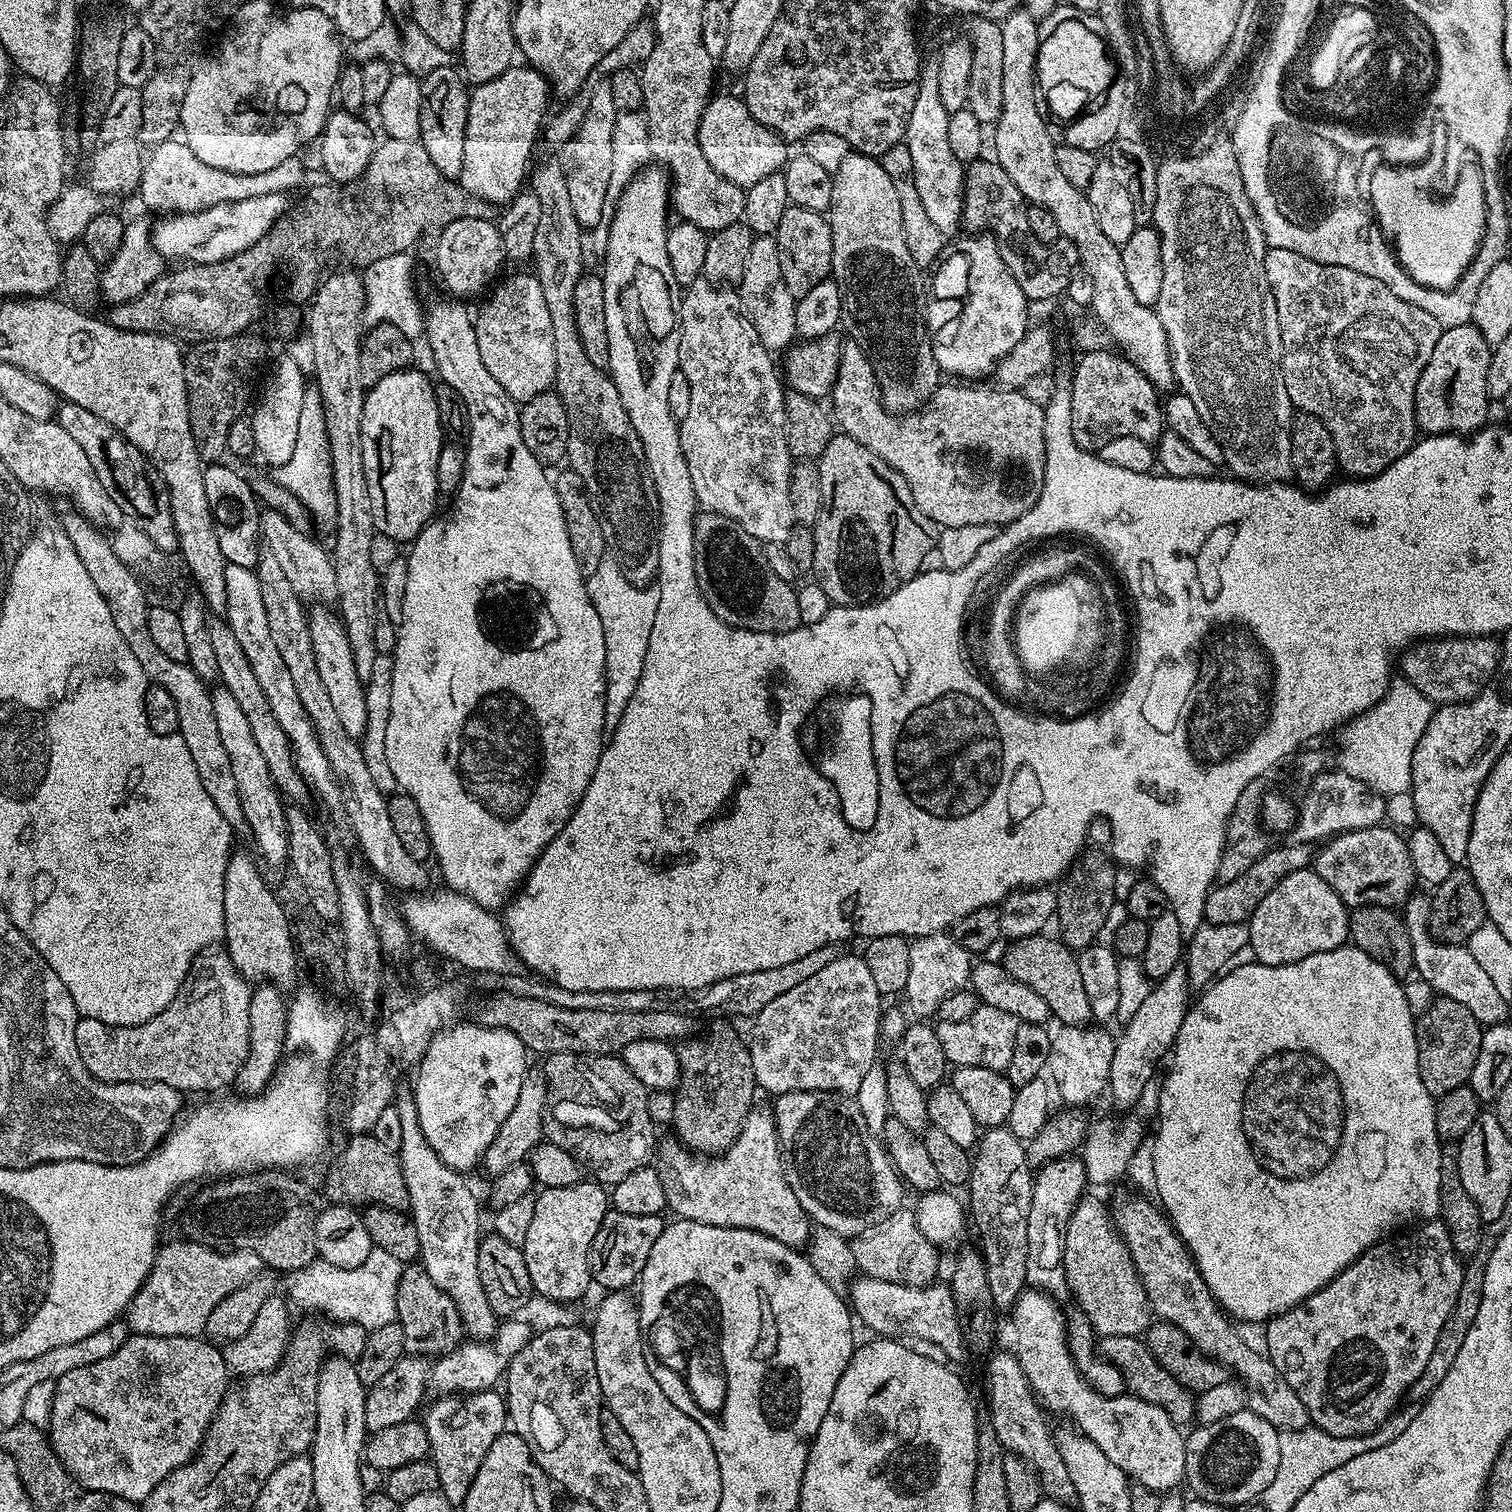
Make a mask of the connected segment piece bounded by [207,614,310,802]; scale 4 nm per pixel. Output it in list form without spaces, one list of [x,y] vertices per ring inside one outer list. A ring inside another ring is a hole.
[[[212,614],[208,619],[208,633],[210,634],[210,646],[214,646],[214,658],[216,659],[215,675],[220,675],[223,691],[234,694],[234,699],[246,714],[250,721],[250,730],[254,734],[254,742],[262,750],[266,758],[266,766],[270,766],[270,774],[274,778],[276,787],[289,801],[303,801],[303,796],[309,795],[309,788],[300,777],[300,771],[296,769],[296,760],[292,757],[292,747],[282,730],[278,726],[278,718],[274,718],[274,710],[270,710],[270,704],[266,702],[266,696],[262,694],[262,688],[258,686],[258,678],[254,678],[254,670],[250,670],[250,662],[242,650],[238,638],[234,638],[234,630],[230,630],[227,619]]]

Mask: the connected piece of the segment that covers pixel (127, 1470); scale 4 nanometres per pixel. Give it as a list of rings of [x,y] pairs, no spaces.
[[[132,1334],[129,1335],[127,1342],[118,1346],[118,1350],[114,1350],[114,1354],[110,1354],[110,1358],[102,1358],[102,1362],[94,1362],[94,1366],[82,1366],[79,1370],[70,1370],[70,1374],[62,1374],[62,1378],[55,1380],[55,1383],[56,1389],[54,1390],[53,1406],[50,1410],[46,1435],[64,1469],[90,1492],[105,1492],[123,1500],[142,1502],[154,1490],[154,1486],[158,1486],[158,1482],[162,1482],[162,1478],[166,1478],[171,1472],[181,1468],[183,1464],[188,1464],[199,1452],[204,1435],[208,1433],[208,1427],[216,1419],[224,1395],[228,1393],[230,1373],[224,1361],[223,1351],[215,1343],[200,1336],[141,1336]]]

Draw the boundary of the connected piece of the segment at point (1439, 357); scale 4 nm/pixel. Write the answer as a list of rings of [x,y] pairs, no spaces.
[[[1473,323],[1445,328],[1422,370],[1416,387],[1416,427],[1433,436],[1471,434],[1489,423],[1486,374],[1492,348]]]

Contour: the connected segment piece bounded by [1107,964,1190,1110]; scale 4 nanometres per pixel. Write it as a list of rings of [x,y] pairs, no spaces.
[[[1179,964],[1149,989],[1145,1001],[1138,1006],[1137,1013],[1123,1027],[1124,1032],[1117,1035],[1107,1089],[1110,1096],[1116,1092],[1124,1096],[1124,1110],[1139,1103],[1141,1094],[1151,1085],[1155,1063],[1163,1055],[1165,1057],[1175,1045],[1178,1030],[1190,1007],[1188,992],[1190,993],[1190,985],[1187,967]]]

